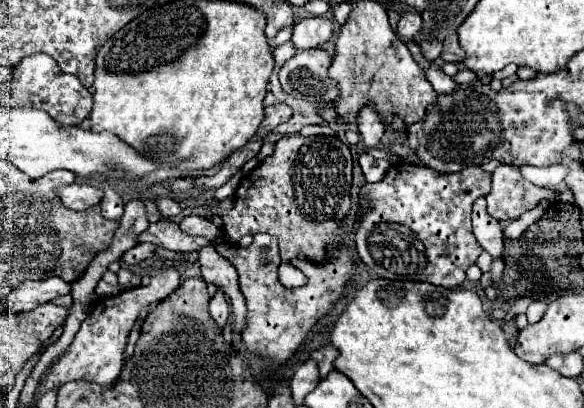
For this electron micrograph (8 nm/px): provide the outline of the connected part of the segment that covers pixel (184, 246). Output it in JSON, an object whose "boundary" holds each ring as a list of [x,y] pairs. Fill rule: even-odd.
{"boundary":[[[158,220],[154,224],[148,226],[146,232],[140,234],[138,242],[152,242],[156,246],[168,248],[172,252],[194,252],[198,248],[202,248],[204,244],[210,244],[206,238],[194,238],[188,234],[182,234],[178,224],[172,220]]]}

